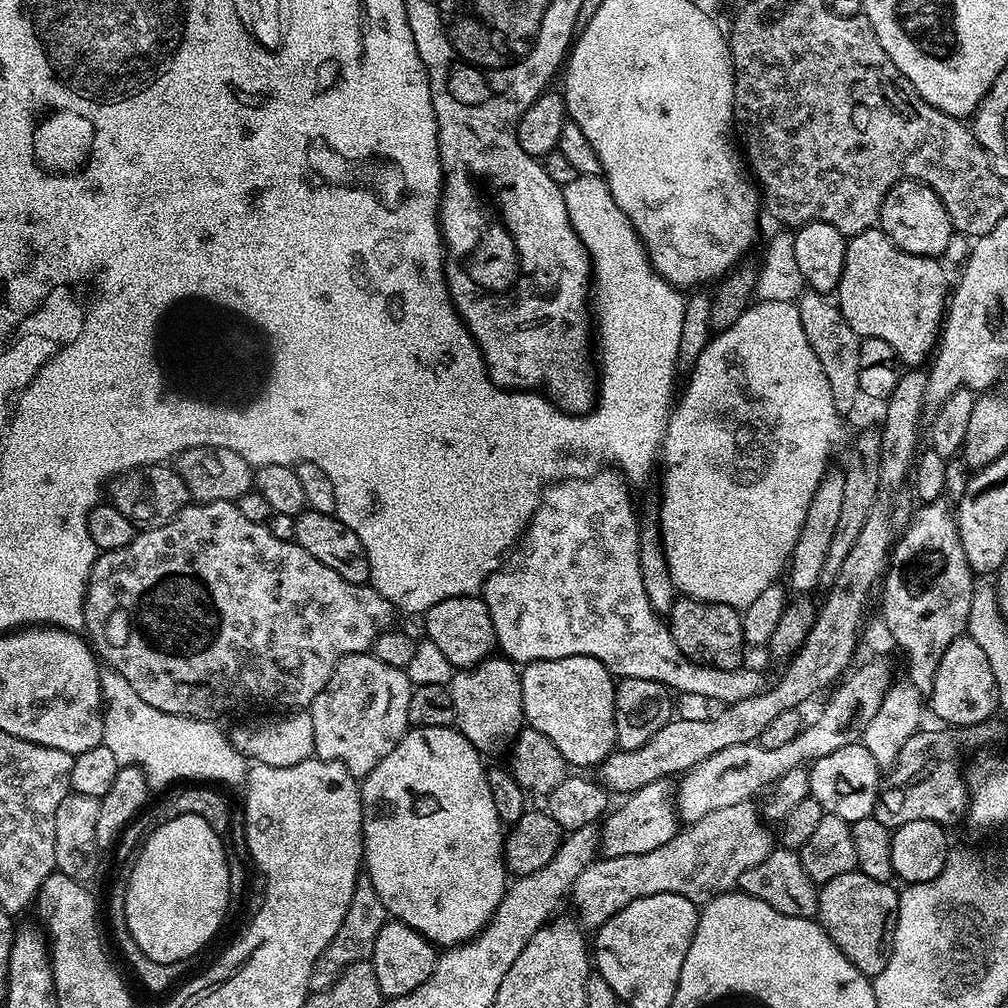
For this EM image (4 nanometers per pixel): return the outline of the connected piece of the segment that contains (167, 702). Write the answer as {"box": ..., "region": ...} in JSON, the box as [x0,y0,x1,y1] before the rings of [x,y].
{"box":[83,502,394,721],"region":[[[189,502],[170,522],[157,528],[137,531],[134,539],[126,542],[126,546],[118,546],[118,550],[100,552],[97,555],[90,570],[88,589],[84,595],[83,631],[97,657],[111,671],[122,674],[122,678],[130,682],[134,694],[138,694],[142,702],[150,702],[154,710],[162,710],[166,714],[195,716],[202,720],[215,721],[216,716],[236,712],[239,708],[311,709],[314,698],[318,698],[326,682],[330,682],[330,674],[334,674],[336,663],[343,656],[369,651],[375,640],[393,627],[392,615],[394,615],[392,603],[382,598],[382,594],[378,594],[378,590],[372,587],[371,583],[346,582],[342,574],[334,574],[330,566],[322,566],[322,562],[314,558],[314,554],[302,550],[302,546],[295,540],[274,538],[268,527],[258,522],[250,522],[250,518],[243,516],[242,510],[238,510],[235,503]]]}

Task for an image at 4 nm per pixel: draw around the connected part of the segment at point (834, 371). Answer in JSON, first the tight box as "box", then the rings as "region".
{"box":[796,291,861,414],"region":[[[805,291],[796,302],[799,317],[802,318],[802,328],[806,333],[811,349],[817,355],[823,366],[826,380],[830,382],[831,397],[834,398],[835,408],[841,414],[848,414],[860,398],[861,391],[858,386],[859,355],[861,354],[861,337],[854,330],[846,318],[842,317],[839,305],[825,293]]]}

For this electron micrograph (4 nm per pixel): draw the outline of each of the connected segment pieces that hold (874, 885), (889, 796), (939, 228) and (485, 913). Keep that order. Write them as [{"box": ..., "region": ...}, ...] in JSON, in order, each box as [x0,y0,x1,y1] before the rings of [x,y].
[{"box":[818,871,900,977],"region":[[[860,871],[838,874],[838,878],[830,878],[830,882],[819,885],[820,901],[818,902],[818,923],[824,933],[850,958],[850,962],[863,976],[874,977],[886,970],[886,962],[892,959],[892,939],[898,918],[900,892],[892,889],[891,883],[883,884]]]},{"box":[874,730,968,830],"region":[[[952,730],[940,731],[944,732],[915,732],[887,769],[874,813],[882,826],[894,830],[919,820],[953,826],[967,817],[968,781],[962,766],[960,770],[960,740],[956,737],[959,735]]]},{"box":[878,180,954,257],"region":[[[901,180],[885,194],[878,226],[899,248],[919,256],[943,257],[943,252],[954,237],[946,206],[942,206],[938,194],[934,194],[930,186],[921,184],[918,180]]]},{"box":[360,726,510,950],"region":[[[455,726],[409,727],[403,738],[394,746],[394,750],[390,750],[390,754],[386,754],[386,758],[382,758],[382,762],[378,762],[378,766],[374,766],[374,770],[370,770],[370,774],[363,777],[360,784],[360,800],[364,803],[363,867],[366,869],[366,879],[372,883],[374,890],[378,890],[378,898],[382,898],[382,906],[391,919],[400,920],[406,928],[418,930],[433,945],[444,950],[465,944],[492,921],[496,907],[504,897],[504,889],[510,883],[509,873],[504,867],[506,828],[500,823],[498,810],[494,810],[494,798],[490,795],[488,785],[488,768],[480,759],[482,753],[479,747],[471,744]]]}]

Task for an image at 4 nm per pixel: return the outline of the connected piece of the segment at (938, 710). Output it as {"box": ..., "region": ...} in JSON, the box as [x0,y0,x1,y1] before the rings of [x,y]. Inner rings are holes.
{"box":[930,634,998,730],"region":[[[967,634],[950,642],[946,654],[942,654],[942,662],[938,662],[938,672],[934,674],[930,712],[944,723],[941,725],[963,730],[993,719],[998,712],[998,702],[998,689],[985,651]]]}

